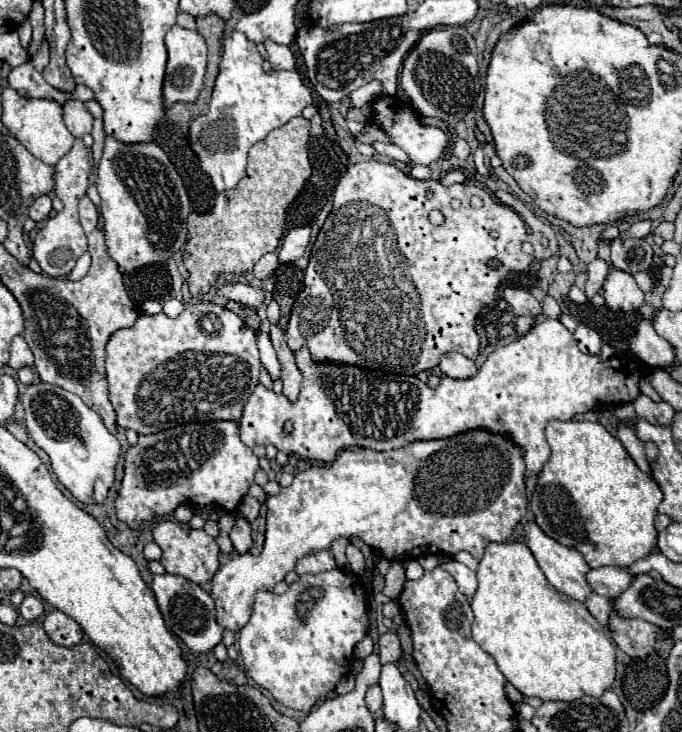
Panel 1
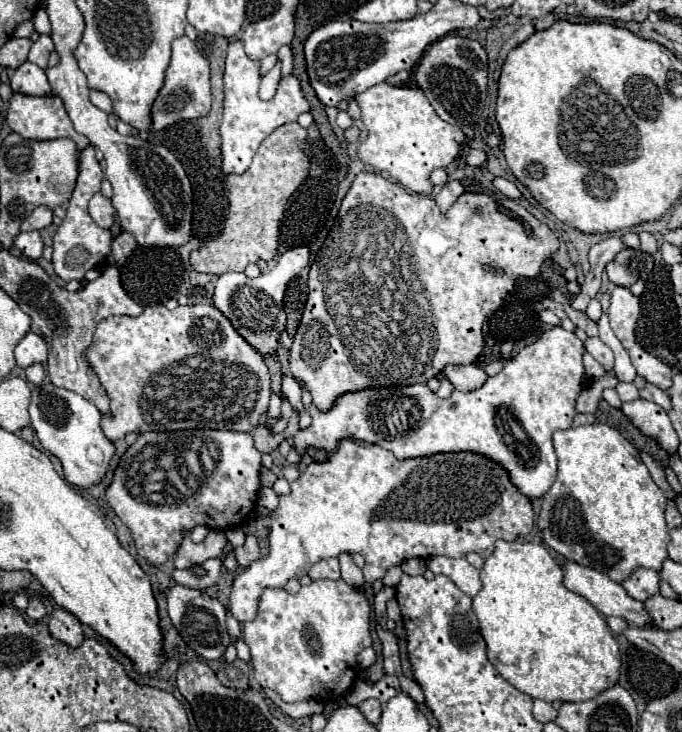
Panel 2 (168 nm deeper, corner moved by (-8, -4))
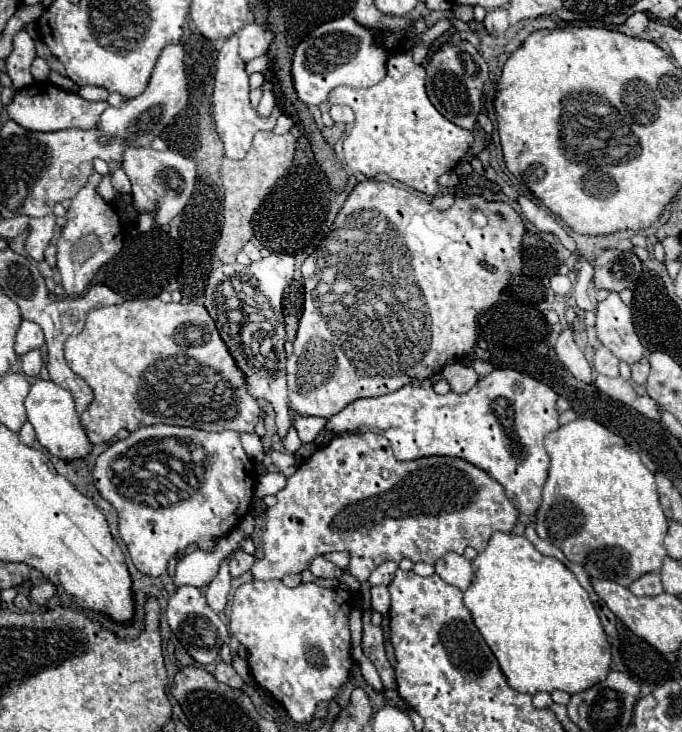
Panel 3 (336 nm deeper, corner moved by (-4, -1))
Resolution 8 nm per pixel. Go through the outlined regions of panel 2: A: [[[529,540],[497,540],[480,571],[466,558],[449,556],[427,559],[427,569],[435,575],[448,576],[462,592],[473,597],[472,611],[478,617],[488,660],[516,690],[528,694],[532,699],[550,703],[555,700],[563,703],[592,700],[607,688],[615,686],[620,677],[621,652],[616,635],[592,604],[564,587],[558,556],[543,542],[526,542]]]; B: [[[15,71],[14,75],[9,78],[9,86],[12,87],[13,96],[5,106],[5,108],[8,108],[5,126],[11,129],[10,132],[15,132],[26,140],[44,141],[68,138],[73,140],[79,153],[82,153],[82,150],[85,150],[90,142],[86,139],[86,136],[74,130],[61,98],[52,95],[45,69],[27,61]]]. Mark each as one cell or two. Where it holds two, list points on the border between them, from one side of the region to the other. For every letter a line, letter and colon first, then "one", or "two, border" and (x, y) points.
A: two, border (480, 571), (479, 580), (481, 587), (473, 597)
B: two, border (13, 93), (32, 95), (51, 95)

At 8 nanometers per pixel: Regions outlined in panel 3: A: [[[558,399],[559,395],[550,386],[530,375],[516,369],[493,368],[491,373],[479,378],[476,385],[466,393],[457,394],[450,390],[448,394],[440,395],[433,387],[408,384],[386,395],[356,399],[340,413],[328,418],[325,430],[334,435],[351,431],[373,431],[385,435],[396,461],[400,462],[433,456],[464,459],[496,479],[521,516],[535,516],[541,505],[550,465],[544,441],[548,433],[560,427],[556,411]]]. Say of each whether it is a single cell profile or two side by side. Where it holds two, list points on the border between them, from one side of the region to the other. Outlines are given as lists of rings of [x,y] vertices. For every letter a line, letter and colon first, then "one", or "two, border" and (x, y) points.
A: one

